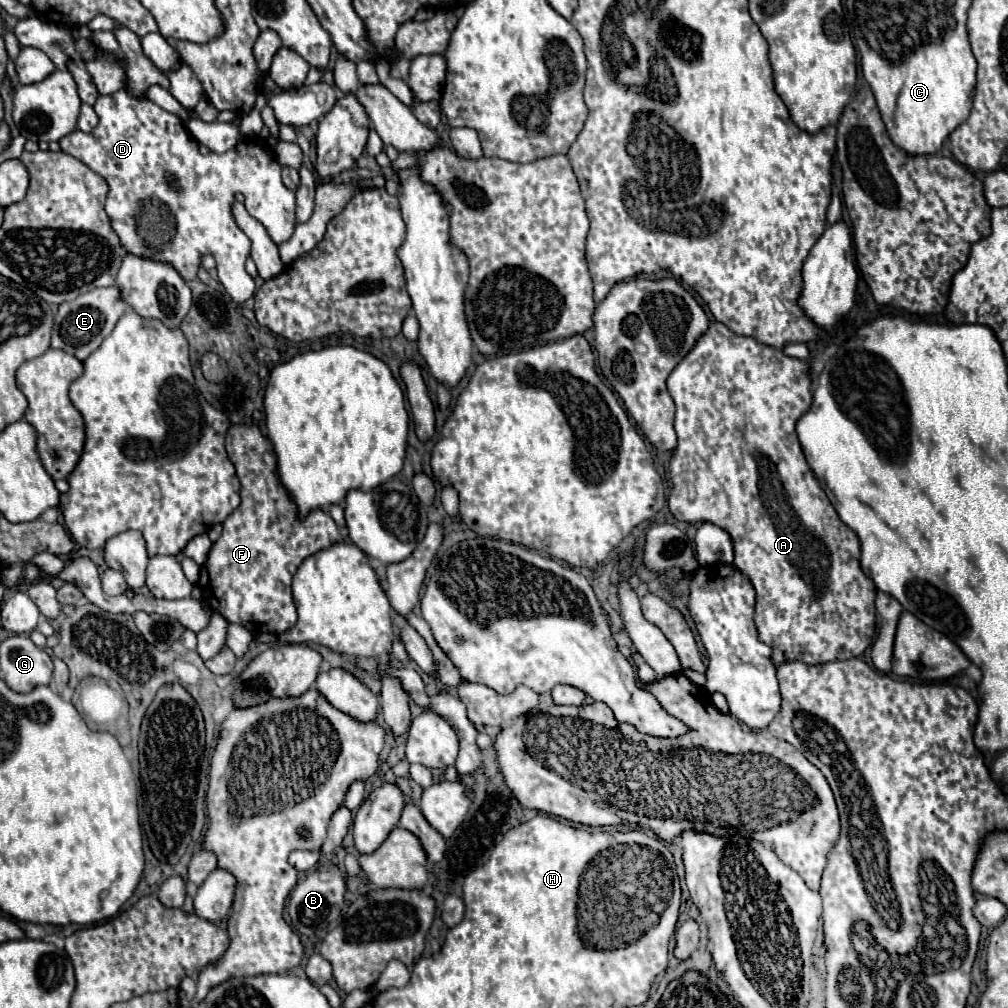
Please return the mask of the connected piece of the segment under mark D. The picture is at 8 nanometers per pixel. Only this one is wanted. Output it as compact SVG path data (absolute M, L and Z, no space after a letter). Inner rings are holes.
M127 87L119 89L117 93L111 93L111 95L99 97L97 103L95 103L93 107L95 107L95 113L99 115L99 123L97 123L97 127L95 127L91 133L73 131L73 133L65 135L65 137L59 141L59 145L61 145L61 151L65 151L65 153L77 157L81 163L85 163L89 169L93 169L95 173L99 173L99 175L109 183L109 195L107 195L107 209L105 209L105 211L107 211L107 215L109 215L109 219L111 219L111 225L113 225L115 233L117 233L119 239L121 239L121 245L123 245L129 253L133 253L133 255L141 255L141 257L151 257L151 259L157 259L157 261L173 263L173 267L179 271L179 275L181 275L185 281L195 279L197 269L199 269L199 263L201 263L201 257L203 257L205 253L209 253L209 255L215 257L219 281L221 281L221 284L224 286L227 293L231 295L231 299L237 301L237 303L245 303L245 301L249 301L249 299L253 297L253 293L255 293L255 279L245 271L245 259L247 259L247 253L249 253L249 241L247 241L247 235L237 227L237 223L235 223L235 219L233 219L233 215L231 215L231 203L233 203L233 197L235 197L235 193L239 193L239 191L243 191L243 195L249 195L249 193L251 193L251 195L259 197L255 191L261 191L261 187L257 187L259 183L255 183L255 181L267 181L267 179L269 179L269 181L271 181L271 191L267 191L267 193L291 193L291 195L287 195L287 201L293 199L293 191L289 191L289 189L283 185L283 181L281 181L281 165L277 163L277 159L275 159L273 151L269 149L267 141L265 141L263 137L259 137L259 135L243 137L243 141L239 141L231 151L201 155L201 153L199 153L199 143L189 135L187 127L183 127L183 121L181 121L175 113L163 111L159 105L151 103L147 97L135 97L135 95L131 95L131 91L129 91ZM167 171L173 173L173 175L177 177L177 185L181 187L179 191L177 191L177 189L171 189L171 187L167 185L167 181L163 179L163 173L167 173Z

